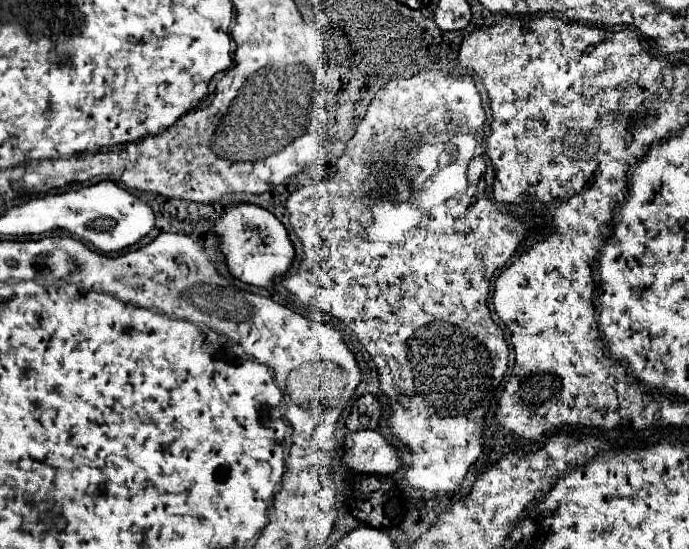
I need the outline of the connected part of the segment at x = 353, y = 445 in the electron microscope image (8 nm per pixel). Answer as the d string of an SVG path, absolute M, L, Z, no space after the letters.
M375 430L347 432L343 442L343 466L365 474L393 474L399 468L395 448Z

